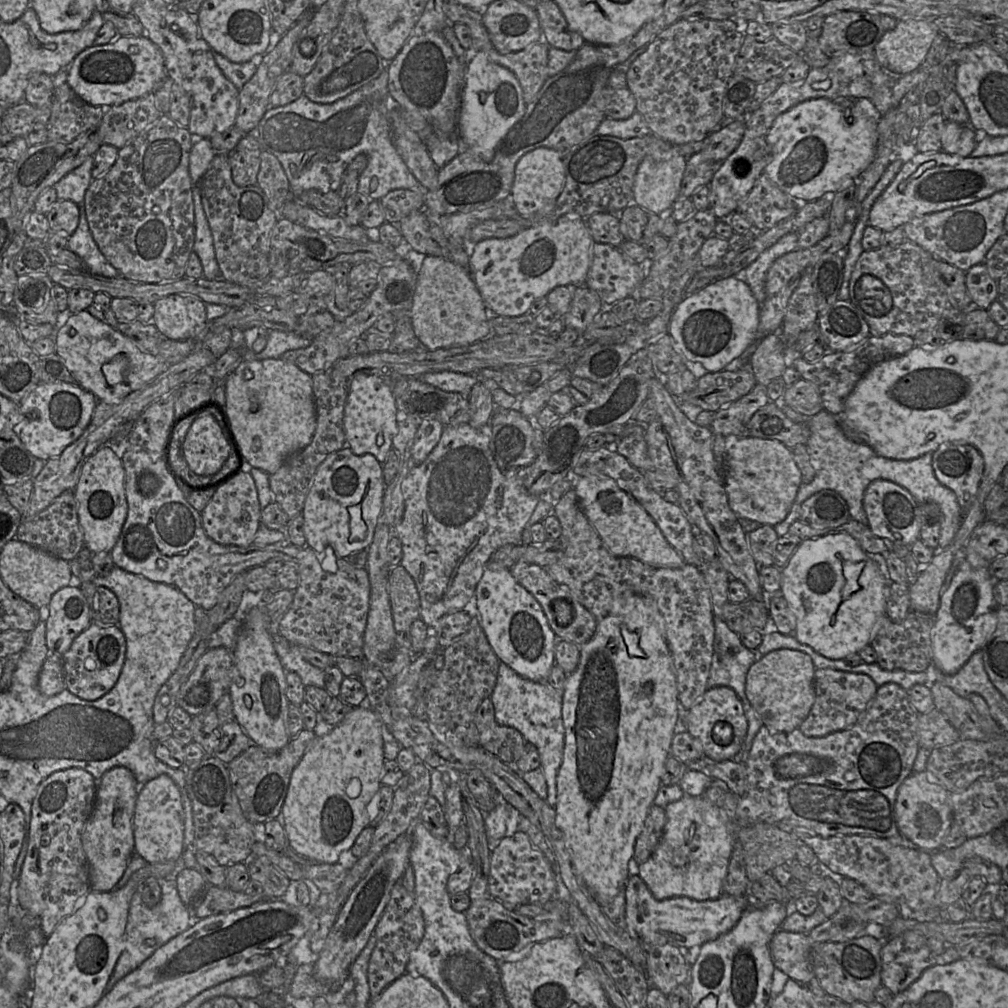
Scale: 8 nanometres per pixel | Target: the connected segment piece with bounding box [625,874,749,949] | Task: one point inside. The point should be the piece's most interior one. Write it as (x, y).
(681, 921)

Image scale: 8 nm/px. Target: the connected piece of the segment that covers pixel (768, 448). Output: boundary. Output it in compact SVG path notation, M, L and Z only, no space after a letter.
M740 437L727 450L725 490L728 504L738 518L775 526L790 512L801 484L801 473L791 449L777 440Z

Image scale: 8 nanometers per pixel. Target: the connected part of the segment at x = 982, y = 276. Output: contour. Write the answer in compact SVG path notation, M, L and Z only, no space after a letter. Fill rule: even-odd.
M984 263L972 266L966 271L965 283L972 303L987 310L997 299L997 280L993 279Z

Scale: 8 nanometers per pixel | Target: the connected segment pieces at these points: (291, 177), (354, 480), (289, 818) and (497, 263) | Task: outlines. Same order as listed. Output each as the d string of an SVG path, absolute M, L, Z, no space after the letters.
M385 62L385 69L378 78L333 103L315 103L303 94L287 105L269 107L257 127L248 133L255 136L262 151L272 153L279 160L288 178L293 197L308 190L322 193L338 191L348 165L359 154L365 154L368 157L368 164L360 173L358 193L371 200L379 200L396 189L422 189L420 182L411 173L391 140L389 111L397 109L397 106L388 90L389 64Z
M347 446L329 454L318 466L302 516L306 546L317 552L319 562L328 546L343 559L367 550L382 513L385 487L382 464L371 454L355 455Z
M367 705L353 707L341 723L316 737L291 774L281 815L276 818L285 829L288 846L313 862L337 863L340 854L350 850L361 831L370 824L369 805L373 801L377 808L385 761L382 721Z
M563 215L555 221L524 228L508 238L487 238L475 243L469 250L468 271L490 312L497 316L520 316L529 312L535 300L547 296L557 286L585 286L593 243L585 219Z

